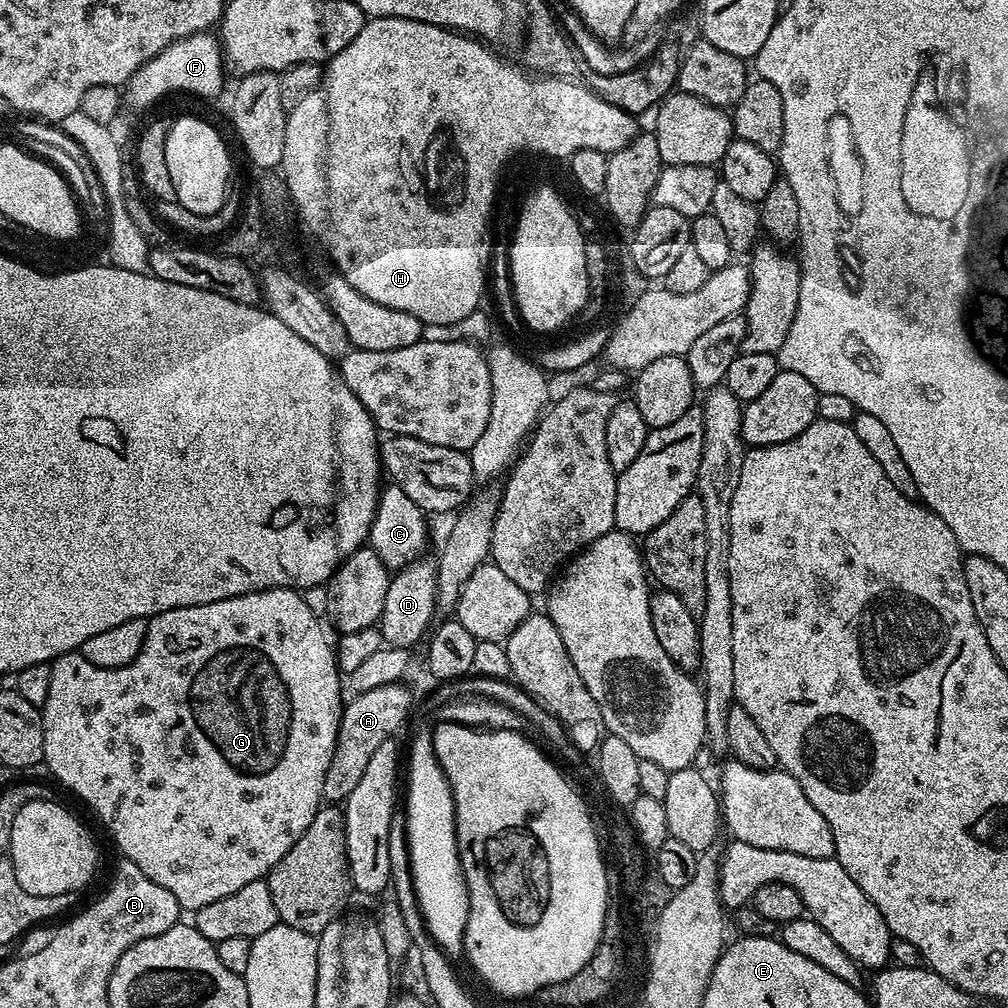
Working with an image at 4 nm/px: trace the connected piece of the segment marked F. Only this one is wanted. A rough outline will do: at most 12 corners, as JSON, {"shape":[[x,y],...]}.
{"shape":[[211,31],[175,40],[133,74],[136,108],[171,92],[216,96],[226,77]]}

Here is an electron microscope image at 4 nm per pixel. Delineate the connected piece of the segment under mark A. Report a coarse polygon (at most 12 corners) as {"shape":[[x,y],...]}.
{"shape":[[407,683],[357,693],[340,715],[324,800],[358,786],[374,750],[408,720]]}

